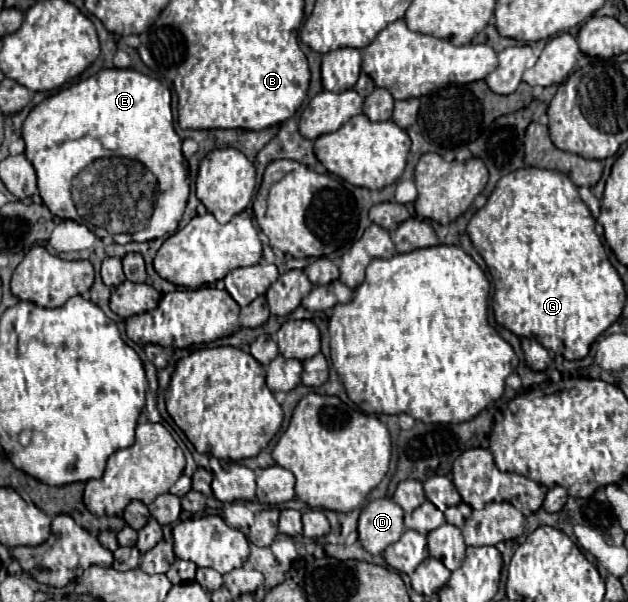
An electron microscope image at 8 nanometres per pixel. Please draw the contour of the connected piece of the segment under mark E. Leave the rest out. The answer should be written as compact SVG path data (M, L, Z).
M101 69L99 73L91 75L85 81L77 81L55 95L47 97L41 101L37 107L33 107L23 123L23 141L25 141L25 157L31 161L37 173L37 187L43 203L49 207L49 211L59 217L59 219L71 219L71 221L81 221L85 223L95 235L97 233L107 233L115 243L143 243L151 241L163 235L173 235L179 219L183 217L187 197L189 197L189 177L185 169L185 157L181 153L181 139L173 129L173 113L171 113L171 93L165 85L161 85L157 79L151 79L135 69Z

